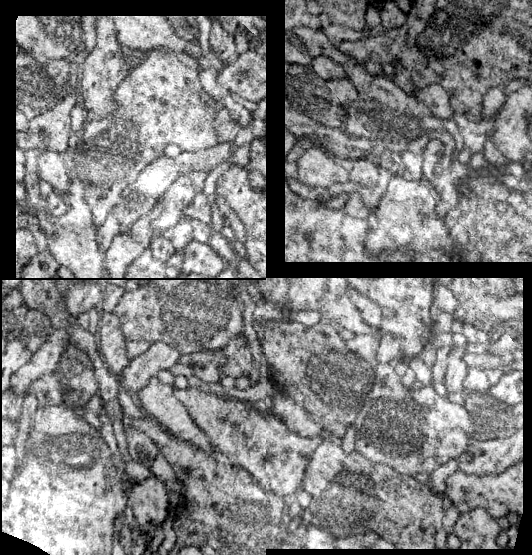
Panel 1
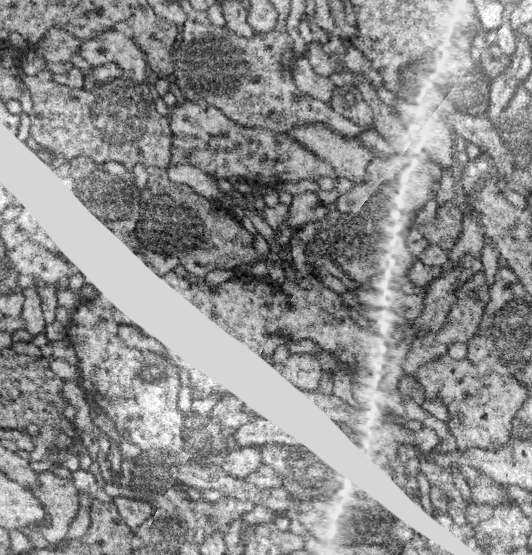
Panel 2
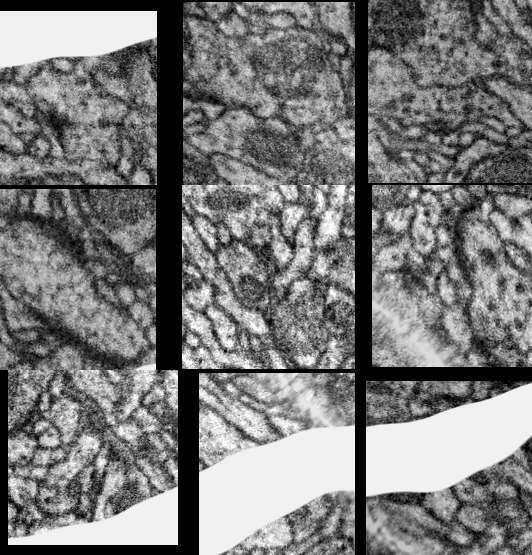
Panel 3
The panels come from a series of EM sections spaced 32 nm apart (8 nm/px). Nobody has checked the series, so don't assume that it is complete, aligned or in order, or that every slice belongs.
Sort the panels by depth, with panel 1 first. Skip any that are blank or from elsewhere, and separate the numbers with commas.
1, 2, 3

